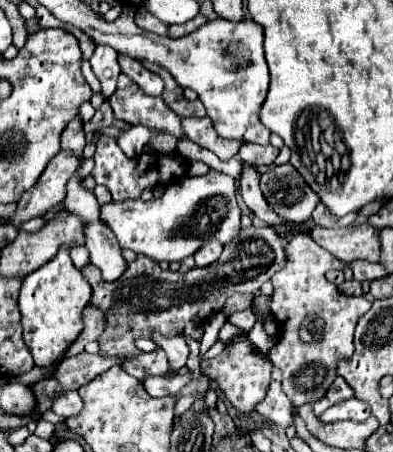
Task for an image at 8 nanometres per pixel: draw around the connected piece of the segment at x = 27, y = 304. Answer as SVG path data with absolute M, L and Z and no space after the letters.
M59 249L57 257L37 271L29 273L23 281L19 295L23 339L33 353L35 365L45 369L45 377L51 377L57 363L65 357L69 345L81 335L83 329L83 309L91 299L91 285L85 281L83 273L71 263L69 251Z

